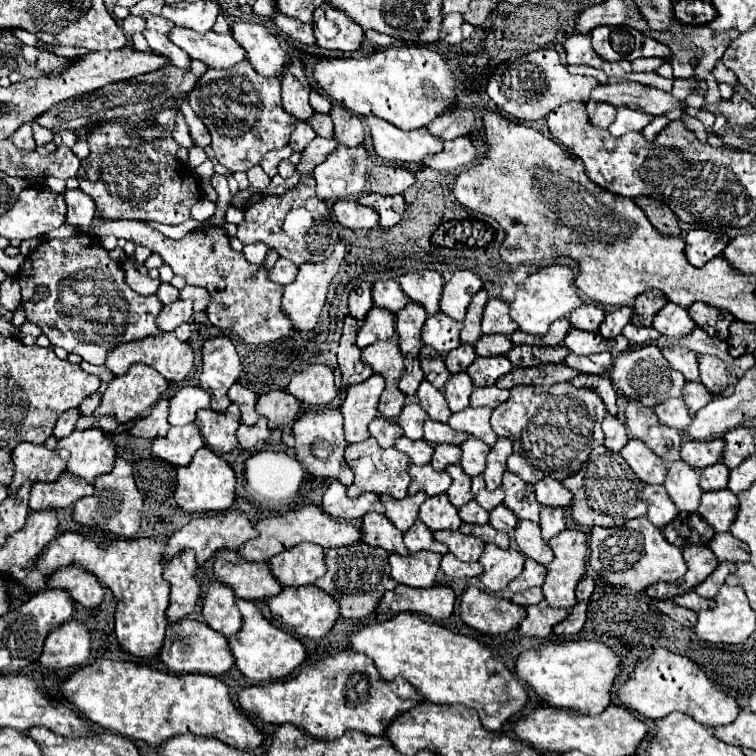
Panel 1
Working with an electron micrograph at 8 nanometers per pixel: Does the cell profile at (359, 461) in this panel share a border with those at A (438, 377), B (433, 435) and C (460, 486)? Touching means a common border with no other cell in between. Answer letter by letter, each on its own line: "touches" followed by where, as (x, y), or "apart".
A: apart
B: apart
C: apart

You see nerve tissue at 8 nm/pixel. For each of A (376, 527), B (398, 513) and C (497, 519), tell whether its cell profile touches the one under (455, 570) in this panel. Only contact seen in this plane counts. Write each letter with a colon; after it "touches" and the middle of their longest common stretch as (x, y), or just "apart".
A: apart
B: apart
C: apart

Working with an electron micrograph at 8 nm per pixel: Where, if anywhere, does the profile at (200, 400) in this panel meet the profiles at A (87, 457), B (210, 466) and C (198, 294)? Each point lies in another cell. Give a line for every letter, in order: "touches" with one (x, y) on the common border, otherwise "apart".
A: apart
B: apart
C: apart

